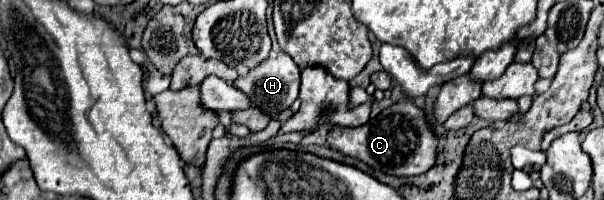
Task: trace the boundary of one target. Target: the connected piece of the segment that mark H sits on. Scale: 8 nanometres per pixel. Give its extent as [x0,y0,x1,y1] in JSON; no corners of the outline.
[233,53,299,117]

